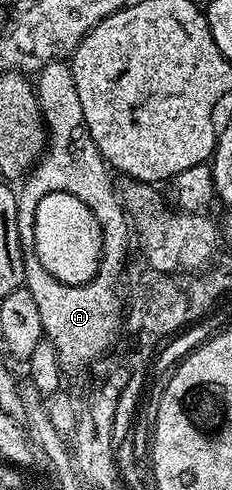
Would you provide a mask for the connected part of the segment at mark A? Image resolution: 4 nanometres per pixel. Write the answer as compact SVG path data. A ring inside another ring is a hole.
M60 59L45 64L36 74L36 91L42 118L46 121L48 139L42 155L38 157L34 167L21 181L22 189L19 187L16 192L18 197L18 241L22 247L22 261L24 262L24 287L32 294L32 299L40 310L40 322L45 339L56 350L59 365L63 369L82 368L85 364L96 363L113 346L118 332L120 336L124 328L124 308L122 312L122 300L118 297L118 279L122 276L122 263L126 260L126 220L128 221L128 216L119 201L115 185L110 185L111 169L84 122L84 109L80 106L80 94L76 94L76 78L72 78L69 63L65 59ZM53 192L63 192L80 198L99 223L102 235L102 256L99 258L98 272L87 284L65 285L64 282L58 281L41 265L40 258L37 257L34 249L33 222L36 206L45 195Z

